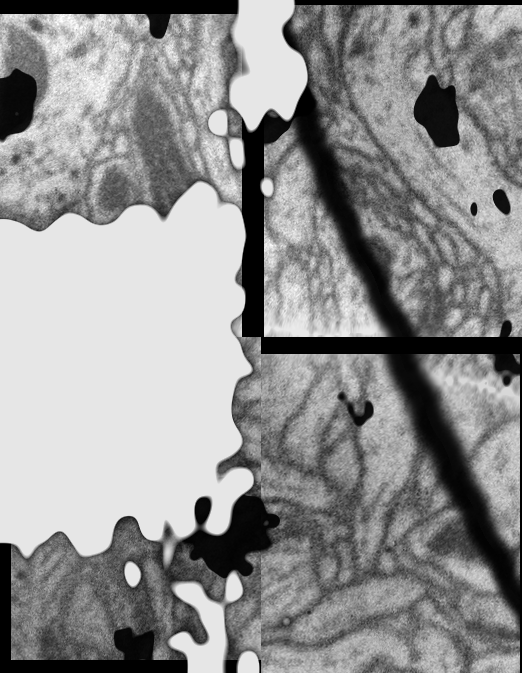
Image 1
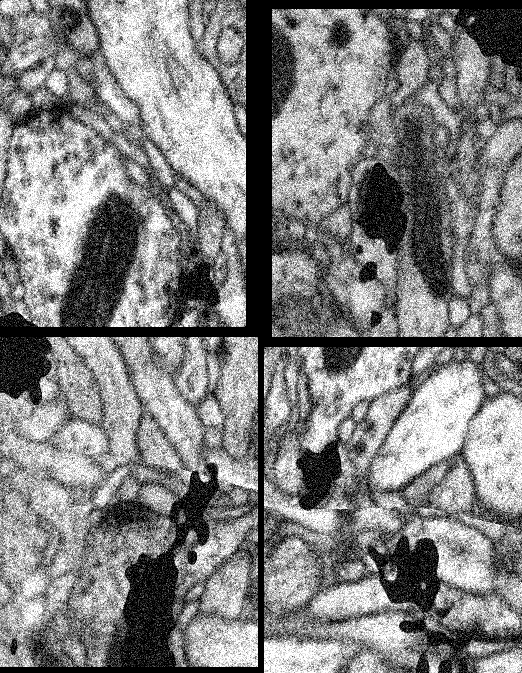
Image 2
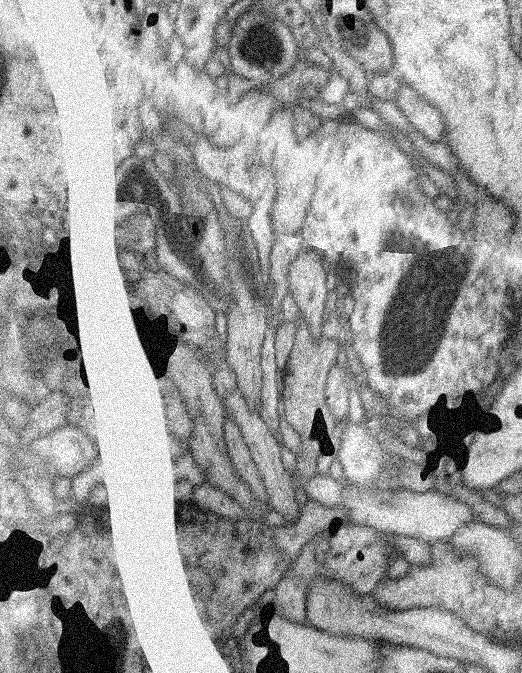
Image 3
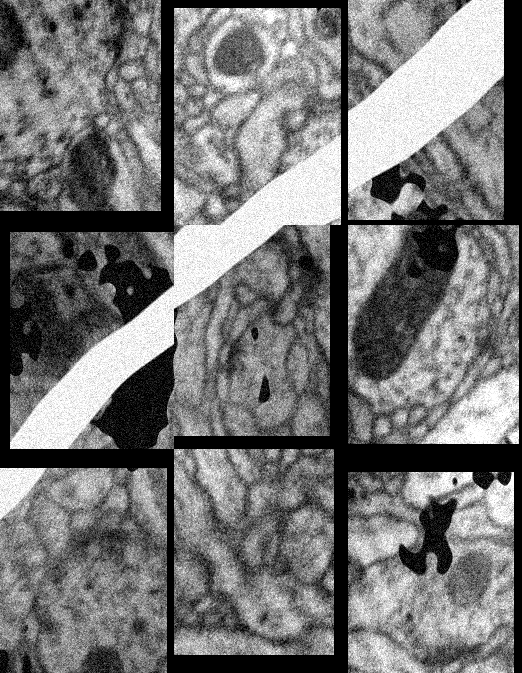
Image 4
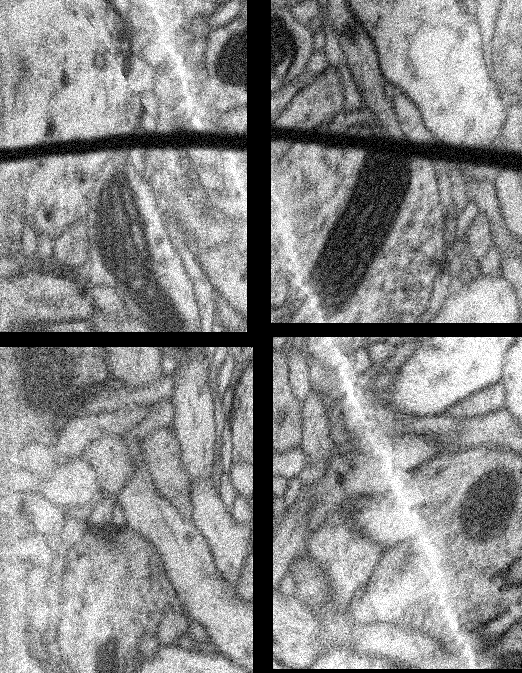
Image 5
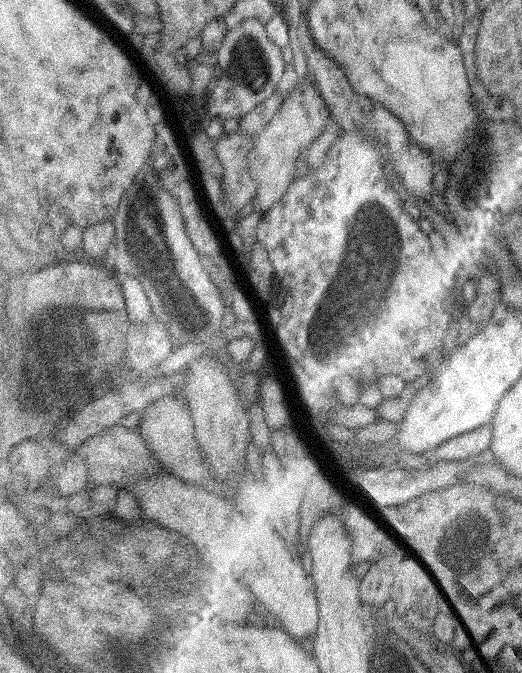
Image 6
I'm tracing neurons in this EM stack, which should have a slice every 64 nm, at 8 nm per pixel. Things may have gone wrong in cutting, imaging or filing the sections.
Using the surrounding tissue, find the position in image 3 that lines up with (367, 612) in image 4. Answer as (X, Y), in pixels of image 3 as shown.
(429, 590)

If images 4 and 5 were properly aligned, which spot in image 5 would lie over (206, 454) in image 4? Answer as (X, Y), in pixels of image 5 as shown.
(206, 507)

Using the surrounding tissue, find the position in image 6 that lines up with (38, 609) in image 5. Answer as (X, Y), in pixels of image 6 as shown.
(12, 601)

